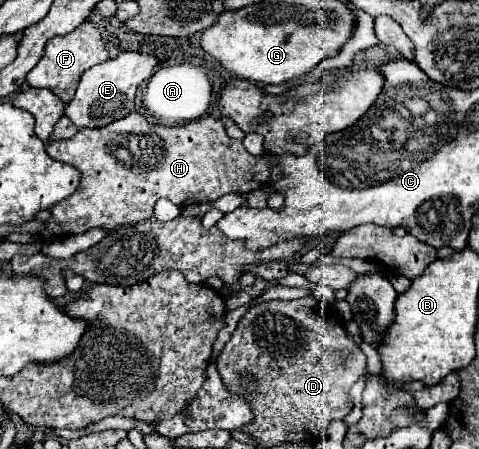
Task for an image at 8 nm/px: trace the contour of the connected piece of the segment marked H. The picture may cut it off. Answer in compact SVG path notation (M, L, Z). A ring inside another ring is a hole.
M131 113L129 117L107 125L105 129L79 129L75 137L67 141L53 141L47 145L47 153L51 159L67 163L81 173L81 183L73 197L67 197L59 205L53 205L51 219L43 223L43 239L55 239L65 235L79 235L89 229L101 227L105 231L115 229L117 225L139 223L153 215L153 207L157 199L165 197L171 203L185 207L191 203L211 203L227 193L249 193L267 185L271 175L269 157L253 157L245 151L241 141L231 139L225 133L225 125L221 119L205 115L197 121L177 127L165 127L157 123L147 123L147 119L139 113Z

